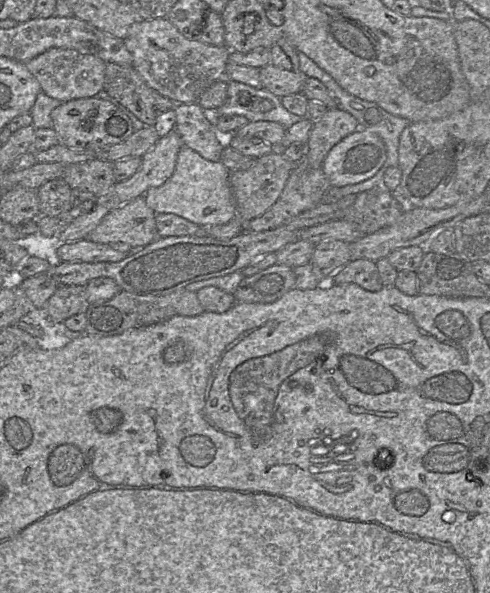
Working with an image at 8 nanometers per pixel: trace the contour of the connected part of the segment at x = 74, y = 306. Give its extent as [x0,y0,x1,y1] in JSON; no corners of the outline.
[45,286,87,323]

